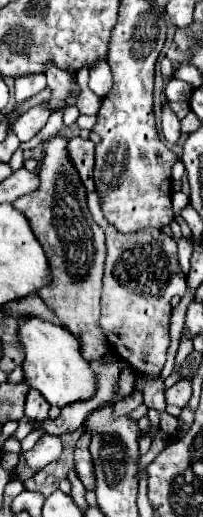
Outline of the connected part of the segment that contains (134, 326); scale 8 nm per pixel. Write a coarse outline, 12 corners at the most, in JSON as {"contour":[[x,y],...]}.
{"contour":[[105,230],[101,328],[139,374],[159,376],[171,298],[185,294],[177,242]]}

